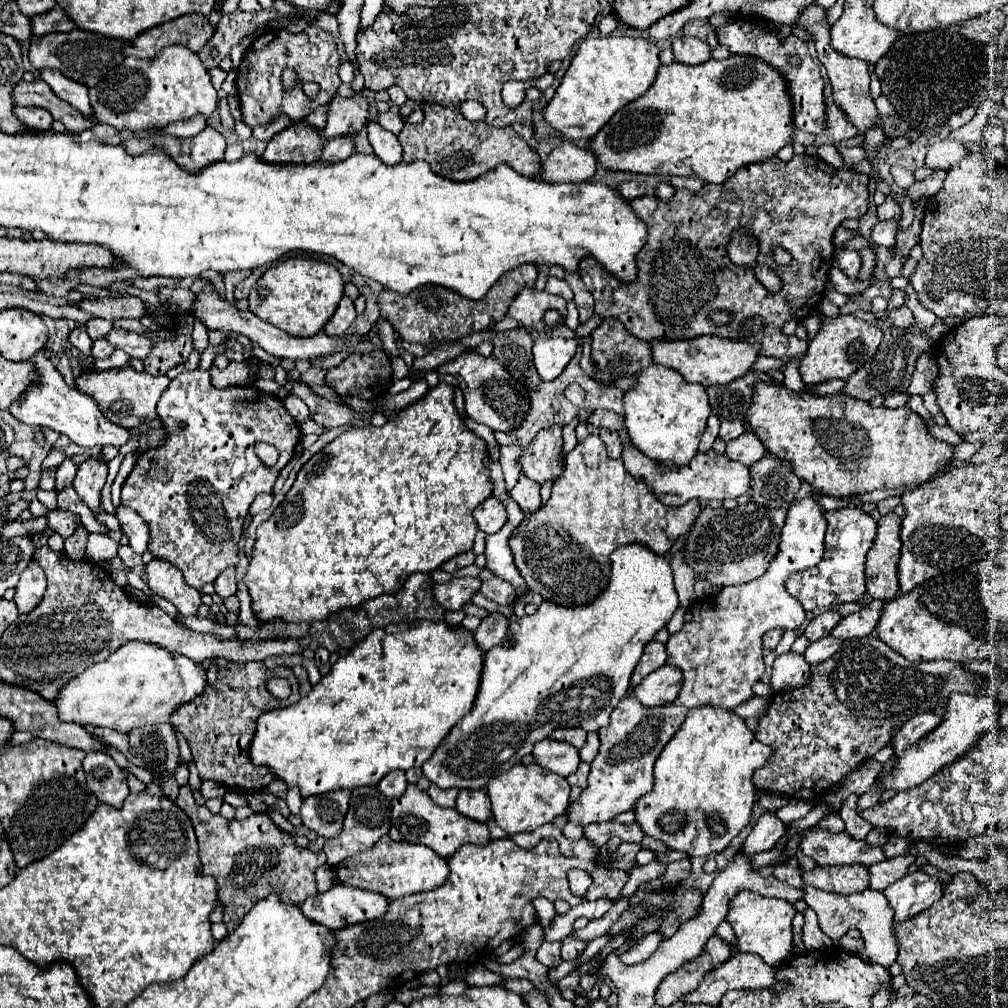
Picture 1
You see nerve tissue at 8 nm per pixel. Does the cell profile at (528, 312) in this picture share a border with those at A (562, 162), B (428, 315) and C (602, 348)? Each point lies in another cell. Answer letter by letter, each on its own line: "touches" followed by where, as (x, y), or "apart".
A: apart
B: touches (515, 297)
C: apart

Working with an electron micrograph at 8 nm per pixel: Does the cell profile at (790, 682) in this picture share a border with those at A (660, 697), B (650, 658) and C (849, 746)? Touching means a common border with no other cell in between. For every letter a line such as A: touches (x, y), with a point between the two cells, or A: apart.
A: apart
B: apart
C: touches (797, 687)

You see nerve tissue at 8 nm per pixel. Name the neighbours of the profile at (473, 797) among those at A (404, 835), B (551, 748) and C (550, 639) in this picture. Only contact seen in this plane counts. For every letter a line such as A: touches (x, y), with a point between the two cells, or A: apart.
A: touches (469, 817)
B: apart
C: touches (472, 789)

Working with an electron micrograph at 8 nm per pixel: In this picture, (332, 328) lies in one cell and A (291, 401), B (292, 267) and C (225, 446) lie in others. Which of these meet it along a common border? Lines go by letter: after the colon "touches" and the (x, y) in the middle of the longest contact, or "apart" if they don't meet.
A: apart
B: touches (333, 313)
C: apart

